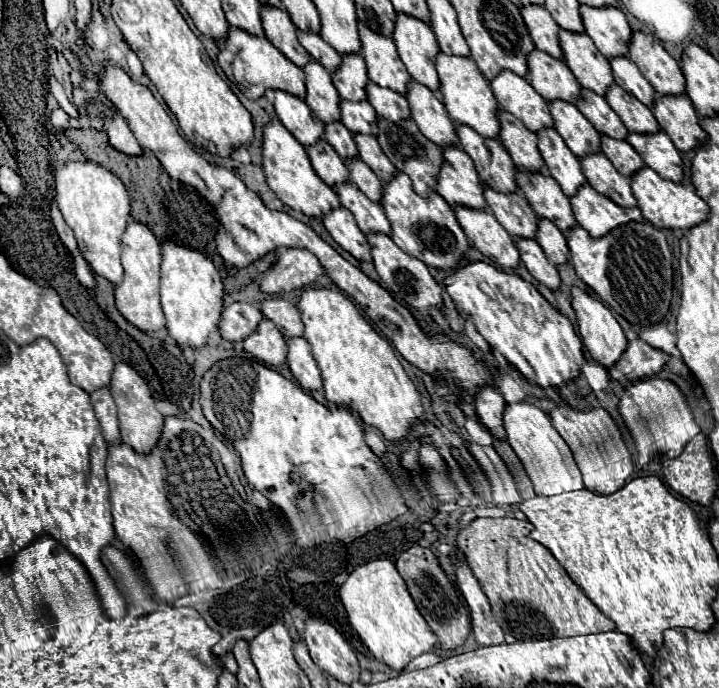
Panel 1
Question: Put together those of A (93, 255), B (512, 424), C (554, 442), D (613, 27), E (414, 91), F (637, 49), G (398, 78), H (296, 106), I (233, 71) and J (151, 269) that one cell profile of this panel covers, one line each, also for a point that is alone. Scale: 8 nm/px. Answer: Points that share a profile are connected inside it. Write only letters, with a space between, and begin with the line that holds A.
A
B C
D
E
F
G
H
I
J

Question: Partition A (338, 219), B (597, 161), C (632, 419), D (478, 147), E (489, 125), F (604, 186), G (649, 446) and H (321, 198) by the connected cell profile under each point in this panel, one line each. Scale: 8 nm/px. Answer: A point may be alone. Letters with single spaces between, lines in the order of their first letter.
A
B F
C G
D
E
H

